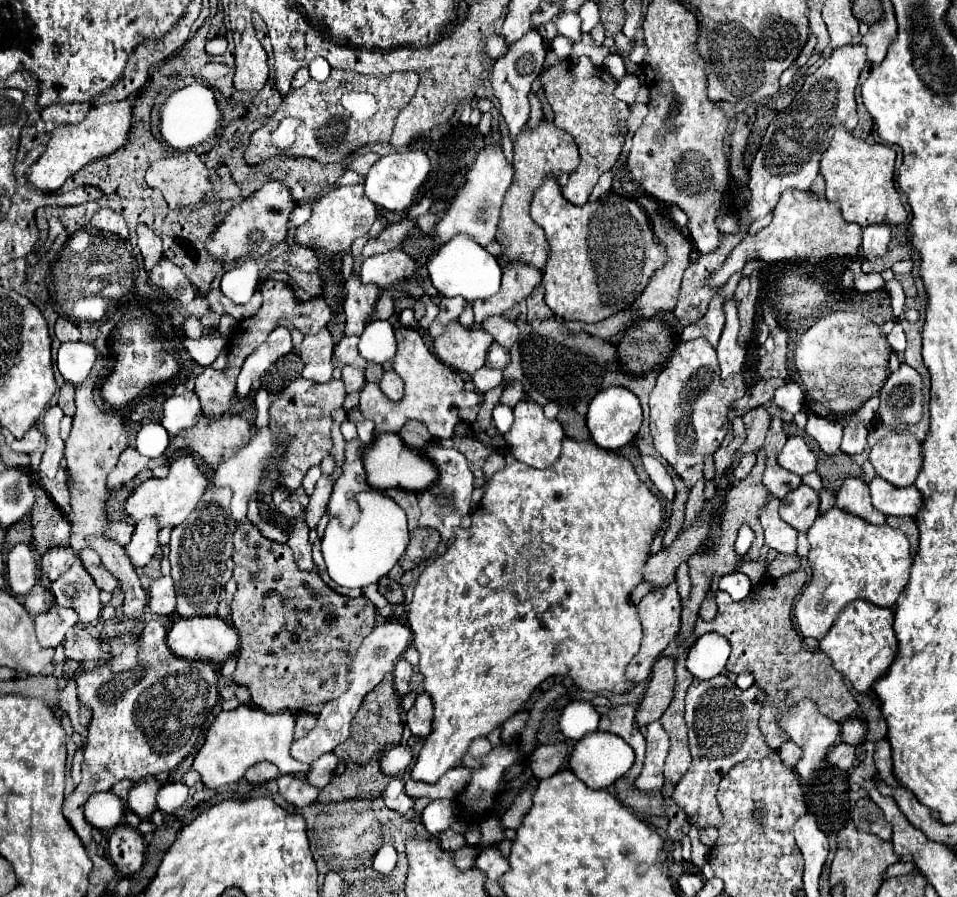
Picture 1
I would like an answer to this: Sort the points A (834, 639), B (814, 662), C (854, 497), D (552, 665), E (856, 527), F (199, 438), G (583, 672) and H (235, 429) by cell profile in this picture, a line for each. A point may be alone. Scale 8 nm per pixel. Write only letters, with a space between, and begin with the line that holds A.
A
B
C
D G
E
F H

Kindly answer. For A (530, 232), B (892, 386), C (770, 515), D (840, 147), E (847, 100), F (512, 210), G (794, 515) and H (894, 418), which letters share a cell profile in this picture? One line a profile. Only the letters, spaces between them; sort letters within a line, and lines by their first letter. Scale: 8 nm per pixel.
A F
B H
C
D
E
G

